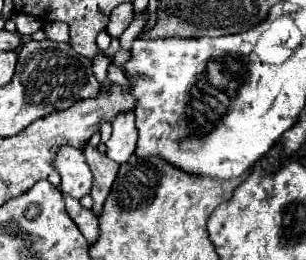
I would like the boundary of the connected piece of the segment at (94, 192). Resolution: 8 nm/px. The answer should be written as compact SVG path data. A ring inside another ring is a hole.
M86 144L82 148L84 156L86 156L86 162L92 170L92 176L94 176L94 182L92 182L92 190L90 190L90 196L94 200L94 206L92 206L92 212L94 214L100 214L100 206L104 204L108 192L110 192L110 186L118 174L118 164L114 160L110 160L106 154L100 154L94 146Z

